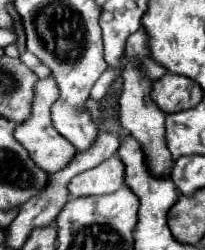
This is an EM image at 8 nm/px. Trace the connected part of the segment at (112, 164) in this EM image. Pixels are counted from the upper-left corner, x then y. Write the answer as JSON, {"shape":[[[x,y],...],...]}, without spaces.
{"shape":[[[118,155],[102,161],[94,169],[88,169],[84,173],[78,173],[70,183],[68,191],[74,197],[86,197],[86,195],[106,195],[114,193],[124,185],[124,163]]]}

